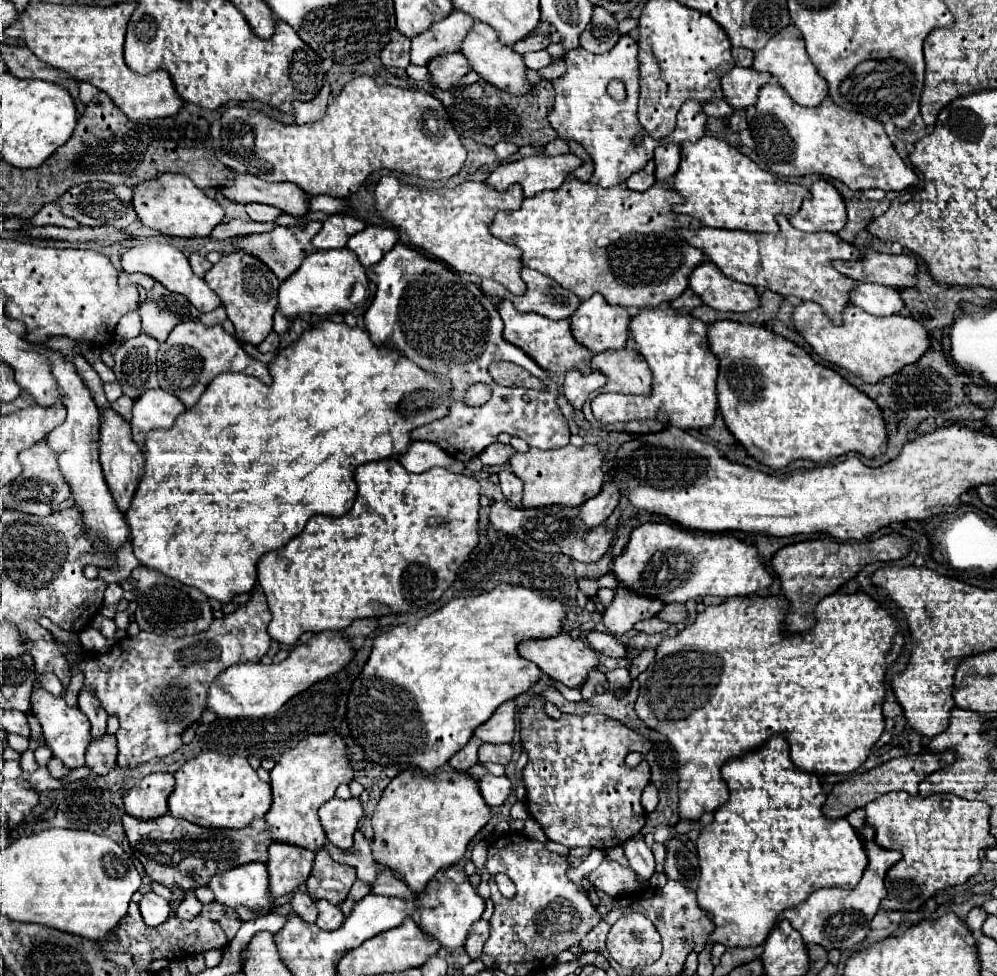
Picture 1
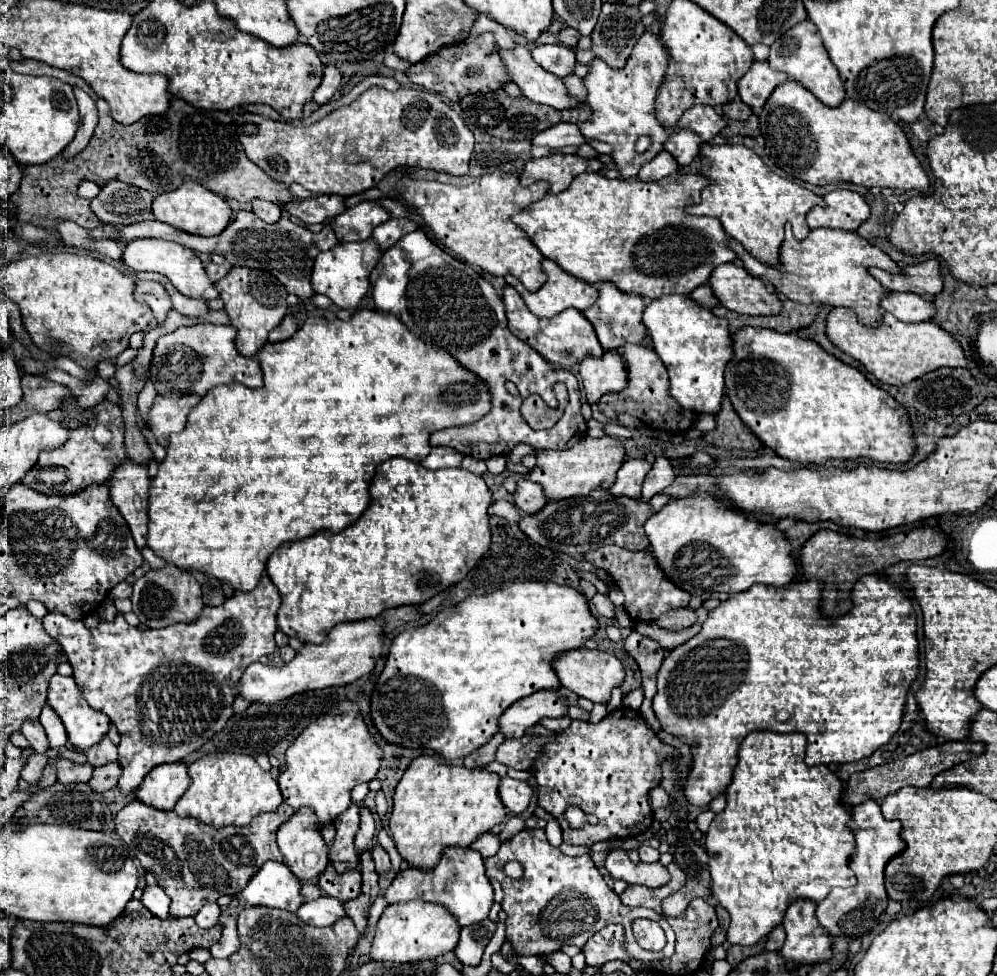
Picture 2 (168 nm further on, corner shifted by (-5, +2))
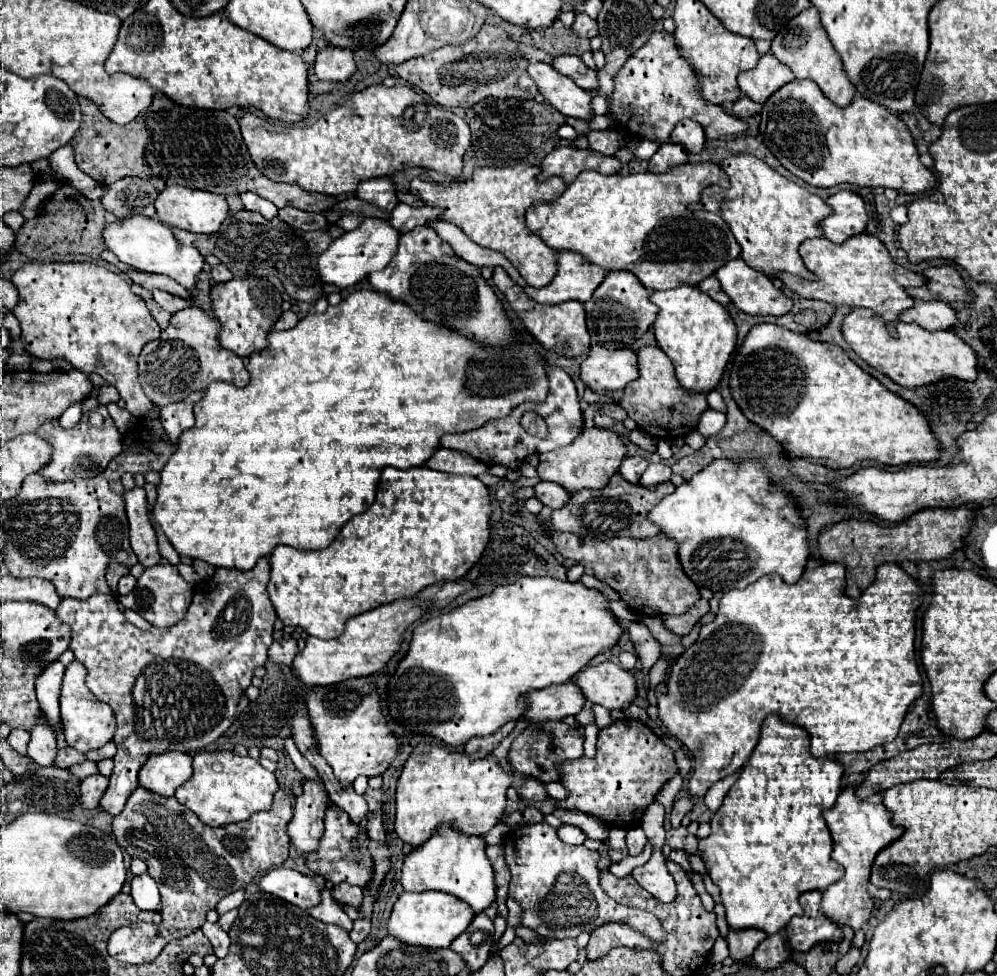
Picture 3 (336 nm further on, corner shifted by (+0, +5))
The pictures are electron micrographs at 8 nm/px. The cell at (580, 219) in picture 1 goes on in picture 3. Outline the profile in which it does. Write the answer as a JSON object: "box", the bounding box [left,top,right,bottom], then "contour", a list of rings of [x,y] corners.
{"box":[527,163,741,291],"contour":[[[683,163],[665,173],[631,173],[631,175],[601,175],[597,171],[583,171],[565,193],[551,201],[531,207],[527,211],[527,227],[539,235],[555,251],[579,251],[591,263],[603,269],[631,271],[649,291],[673,289],[683,283],[699,285],[711,277],[723,263],[737,259],[741,247],[725,221],[687,221],[687,205],[699,201],[701,191],[709,185],[729,187],[729,177],[713,163]]]}

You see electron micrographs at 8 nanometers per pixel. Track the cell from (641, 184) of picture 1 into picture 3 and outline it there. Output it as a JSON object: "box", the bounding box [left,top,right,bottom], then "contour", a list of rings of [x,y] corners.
{"box":[649,143,687,173],"contour":[[[663,143],[659,147],[659,151],[649,159],[649,171],[651,173],[663,173],[669,167],[687,163],[687,151],[685,147],[677,145],[677,143]]]}

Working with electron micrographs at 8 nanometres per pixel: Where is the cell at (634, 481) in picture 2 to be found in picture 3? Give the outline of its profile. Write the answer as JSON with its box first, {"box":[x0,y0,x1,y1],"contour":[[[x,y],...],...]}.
{"box":[619,457,649,483],"contour":[[[627,457],[621,467],[619,473],[629,481],[629,483],[639,483],[643,471],[649,467],[649,461],[643,457]]]}

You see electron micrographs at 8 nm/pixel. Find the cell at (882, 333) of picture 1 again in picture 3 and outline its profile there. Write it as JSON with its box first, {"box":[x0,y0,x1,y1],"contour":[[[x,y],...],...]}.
{"box":[843,309,977,387],"contour":[[[853,309],[843,323],[843,335],[853,351],[867,361],[871,367],[887,375],[901,387],[923,387],[941,379],[961,379],[961,381],[975,381],[977,379],[977,355],[975,351],[957,337],[951,329],[949,331],[935,331],[929,333],[919,325],[907,325],[899,321],[897,325],[899,337],[893,337],[887,331],[887,323],[873,315],[869,309]]]}

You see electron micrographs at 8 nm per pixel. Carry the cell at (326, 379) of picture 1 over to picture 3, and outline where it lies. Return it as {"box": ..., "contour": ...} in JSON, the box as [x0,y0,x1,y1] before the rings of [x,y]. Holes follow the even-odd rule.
{"box":[153,289,549,571],"contour":[[[373,289],[353,291],[339,305],[329,307],[325,313],[309,313],[303,317],[293,329],[287,331],[271,331],[269,347],[265,351],[253,353],[248,358],[250,373],[249,385],[235,387],[231,383],[215,381],[205,391],[205,397],[195,405],[195,427],[185,431],[179,437],[177,451],[169,457],[161,471],[161,487],[157,487],[157,503],[153,507],[153,519],[161,525],[171,545],[179,555],[207,561],[215,567],[235,567],[241,571],[253,569],[257,559],[271,555],[277,545],[291,545],[301,551],[325,549],[339,535],[341,527],[357,513],[363,513],[373,503],[373,493],[377,491],[377,483],[385,465],[399,465],[399,469],[421,467],[429,461],[429,457],[441,447],[439,439],[447,433],[465,433],[485,425],[489,419],[499,419],[509,415],[517,405],[525,401],[543,403],[549,393],[549,377],[545,369],[545,355],[541,353],[541,345],[521,327],[515,325],[521,339],[511,343],[509,347],[481,347],[481,343],[473,343],[473,339],[465,339],[465,335],[457,335],[457,331],[449,331],[449,327],[437,327],[437,323],[429,323],[421,319],[413,309],[405,307],[405,303],[397,303],[389,299],[389,295],[381,295]],[[495,353],[497,353],[497,373],[495,373]],[[471,375],[471,379],[469,379]],[[471,385],[481,385],[481,393],[473,391]],[[391,461],[391,463],[389,463]]]}

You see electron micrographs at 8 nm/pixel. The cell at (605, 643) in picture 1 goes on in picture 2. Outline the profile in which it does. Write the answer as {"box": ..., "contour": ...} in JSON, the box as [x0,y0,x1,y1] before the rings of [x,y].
{"box":[624,630,660,732],"contour":[[[632,630],[632,634],[624,640],[624,650],[636,660],[636,664],[640,666],[642,672],[642,686],[644,686],[644,702],[640,706],[640,712],[646,720],[646,724],[658,732],[660,724],[656,722],[656,716],[652,712],[652,698],[656,694],[656,674],[658,674],[658,642],[638,634],[636,630]]]}

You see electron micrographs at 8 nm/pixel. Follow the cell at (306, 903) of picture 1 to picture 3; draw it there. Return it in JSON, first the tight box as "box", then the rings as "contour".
{"box":[309,893,353,931],"contour":[[[323,893],[323,901],[321,901],[319,905],[315,905],[315,907],[311,907],[309,913],[311,913],[315,919],[323,921],[323,923],[339,925],[339,927],[343,927],[345,931],[351,931],[351,929],[353,929],[353,921],[347,917],[347,913],[341,909],[341,905],[337,905],[337,903],[333,901],[333,897],[329,897],[327,893]]]}

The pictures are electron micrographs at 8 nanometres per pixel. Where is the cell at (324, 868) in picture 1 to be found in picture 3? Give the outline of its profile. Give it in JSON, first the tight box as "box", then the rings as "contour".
{"box":[325,883,363,907],"contour":[[[325,883],[325,889],[331,893],[331,897],[341,903],[341,905],[351,905],[351,907],[361,907],[363,901],[363,889],[349,885],[349,883]]]}

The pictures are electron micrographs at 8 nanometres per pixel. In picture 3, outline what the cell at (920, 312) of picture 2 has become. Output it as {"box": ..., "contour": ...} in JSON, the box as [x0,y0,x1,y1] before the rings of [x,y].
{"box":[901,301,957,331],"contour":[[[915,301],[913,309],[901,313],[903,323],[915,323],[927,331],[945,331],[957,325],[957,311],[943,301]]]}

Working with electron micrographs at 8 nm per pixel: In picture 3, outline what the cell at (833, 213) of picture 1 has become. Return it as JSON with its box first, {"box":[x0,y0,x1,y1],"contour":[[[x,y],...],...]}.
{"box":[823,191,867,243],"contour":[[[839,191],[827,199],[833,215],[823,219],[823,235],[833,243],[843,243],[849,237],[863,233],[867,225],[867,209],[863,199],[851,191]]]}

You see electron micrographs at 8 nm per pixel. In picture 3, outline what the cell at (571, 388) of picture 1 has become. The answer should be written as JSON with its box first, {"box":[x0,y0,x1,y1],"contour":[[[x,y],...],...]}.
{"box":[581,345,639,393],"contour":[[[595,345],[589,351],[589,357],[581,363],[581,379],[595,393],[619,391],[627,383],[631,383],[633,379],[637,379],[637,375],[639,375],[639,371],[637,371],[637,355],[631,349],[613,349],[613,351],[609,351],[609,349],[601,347],[601,345]]]}

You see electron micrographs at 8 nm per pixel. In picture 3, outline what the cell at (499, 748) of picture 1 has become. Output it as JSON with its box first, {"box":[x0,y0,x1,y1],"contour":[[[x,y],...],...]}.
{"box":[511,721,585,781],"contour":[[[545,721],[545,723],[533,723],[529,725],[511,745],[511,765],[515,771],[535,777],[539,781],[559,781],[561,769],[559,765],[567,759],[579,759],[583,755],[583,737],[585,729],[583,725],[567,725],[563,721]]]}

